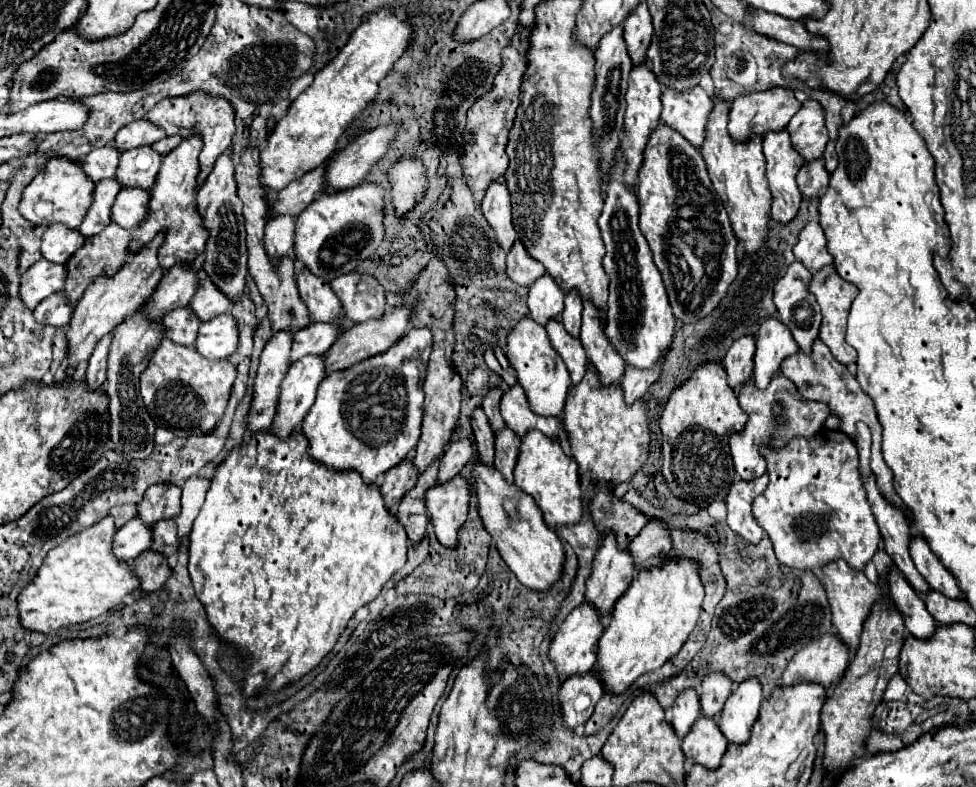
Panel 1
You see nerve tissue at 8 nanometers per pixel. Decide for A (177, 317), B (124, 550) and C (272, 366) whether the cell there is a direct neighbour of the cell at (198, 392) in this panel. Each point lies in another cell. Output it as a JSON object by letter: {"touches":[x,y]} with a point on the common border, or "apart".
{"A":{"touches":[179,344]},"B":"apart","C":"apart"}

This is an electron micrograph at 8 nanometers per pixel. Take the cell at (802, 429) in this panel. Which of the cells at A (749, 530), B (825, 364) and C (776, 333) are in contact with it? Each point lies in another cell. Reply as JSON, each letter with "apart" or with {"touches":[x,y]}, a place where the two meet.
{"A":{"touches":[744,479]},"B":{"touches":[803,396]},"C":{"touches":[767,383]}}

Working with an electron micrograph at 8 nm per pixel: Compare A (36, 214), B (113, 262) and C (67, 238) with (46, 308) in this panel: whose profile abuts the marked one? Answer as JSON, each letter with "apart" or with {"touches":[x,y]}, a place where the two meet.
{"A":"apart","B":{"touches":[66,298]},"C":"apart"}

